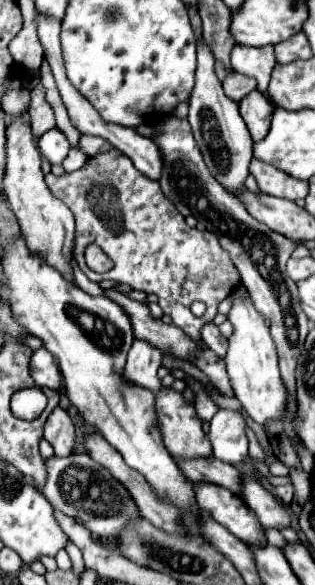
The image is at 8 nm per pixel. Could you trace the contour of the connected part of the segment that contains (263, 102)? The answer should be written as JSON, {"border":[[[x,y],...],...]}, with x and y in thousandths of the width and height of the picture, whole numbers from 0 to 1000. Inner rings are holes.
{"border":[[[800,156],[756,179],[762,179],[762,197],[787,214],[800,238],[806,241],[838,238],[838,231],[851,227],[851,203],[863,203],[863,190],[870,190],[863,173],[825,156]]]}

